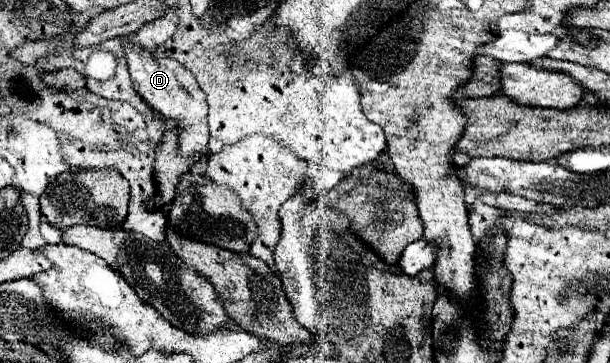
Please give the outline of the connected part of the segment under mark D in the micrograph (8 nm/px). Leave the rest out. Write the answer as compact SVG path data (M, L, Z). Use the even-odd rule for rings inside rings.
M128 39L128 43L124 43L124 53L126 53L130 77L134 81L134 89L138 91L138 95L154 111L158 111L160 115L166 115L166 119L172 119L180 127L182 155L200 153L206 157L210 153L208 151L208 123L206 123L208 105L206 105L206 95L198 87L194 75L174 59L168 59L168 57L156 59L136 39Z

